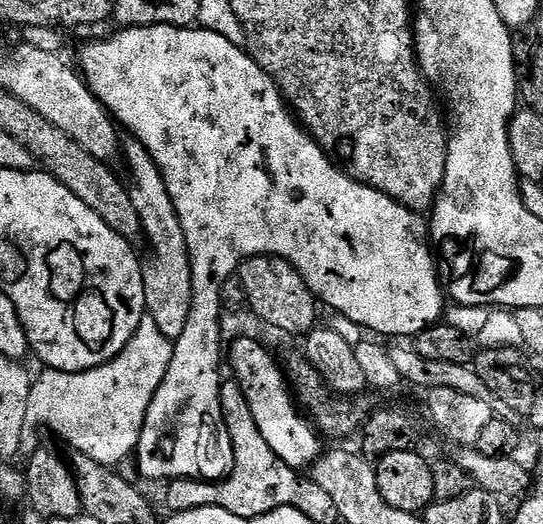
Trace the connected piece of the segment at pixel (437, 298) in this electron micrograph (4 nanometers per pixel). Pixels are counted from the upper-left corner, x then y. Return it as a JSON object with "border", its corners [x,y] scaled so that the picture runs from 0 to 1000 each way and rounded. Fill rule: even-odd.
{"border":[[[241,50],[214,59],[217,65],[203,69],[195,80],[164,80],[157,88],[157,134],[153,147],[166,172],[201,212],[203,219],[225,242],[239,248],[243,261],[260,271],[271,282],[274,296],[285,305],[285,313],[297,324],[308,366],[319,384],[319,395],[333,433],[341,445],[341,469],[348,477],[348,502],[352,504],[352,527],[355,529],[355,571],[352,573],[352,603],[344,607],[344,626],[337,626],[337,641],[330,641],[319,653],[319,677],[311,689],[311,700],[297,739],[285,748],[285,756],[274,773],[274,784],[267,796],[267,811],[260,817],[260,836],[252,844],[249,876],[260,905],[267,912],[317,914],[365,914],[383,922],[394,922],[409,910],[407,905],[424,895],[425,882],[418,868],[425,859],[420,821],[411,817],[407,796],[407,691],[411,698],[411,660],[407,668],[407,552],[442,517],[444,502],[459,492],[473,492],[479,485],[494,485],[505,492],[519,492],[532,500],[569,540],[569,555],[578,569],[599,576],[630,607],[643,607],[667,632],[689,630],[694,637],[711,637],[724,649],[759,647],[772,634],[779,634],[799,618],[810,616],[816,594],[823,584],[823,569],[816,559],[816,538],[808,529],[808,508],[801,498],[799,479],[794,475],[794,439],[773,406],[751,401],[724,378],[687,363],[681,355],[667,355],[665,349],[643,338],[634,323],[622,321],[611,307],[599,305],[591,317],[591,363],[530,363],[517,347],[508,347],[495,334],[488,309],[503,324],[519,324],[525,332],[540,332],[547,324],[547,286],[562,286],[562,302],[576,309],[587,296],[587,281],[575,261],[543,231],[527,189],[521,185],[510,162],[497,149],[495,139],[481,130],[481,124],[459,109],[446,90],[425,84],[411,69],[403,69],[387,57],[350,53],[344,50]]]}

